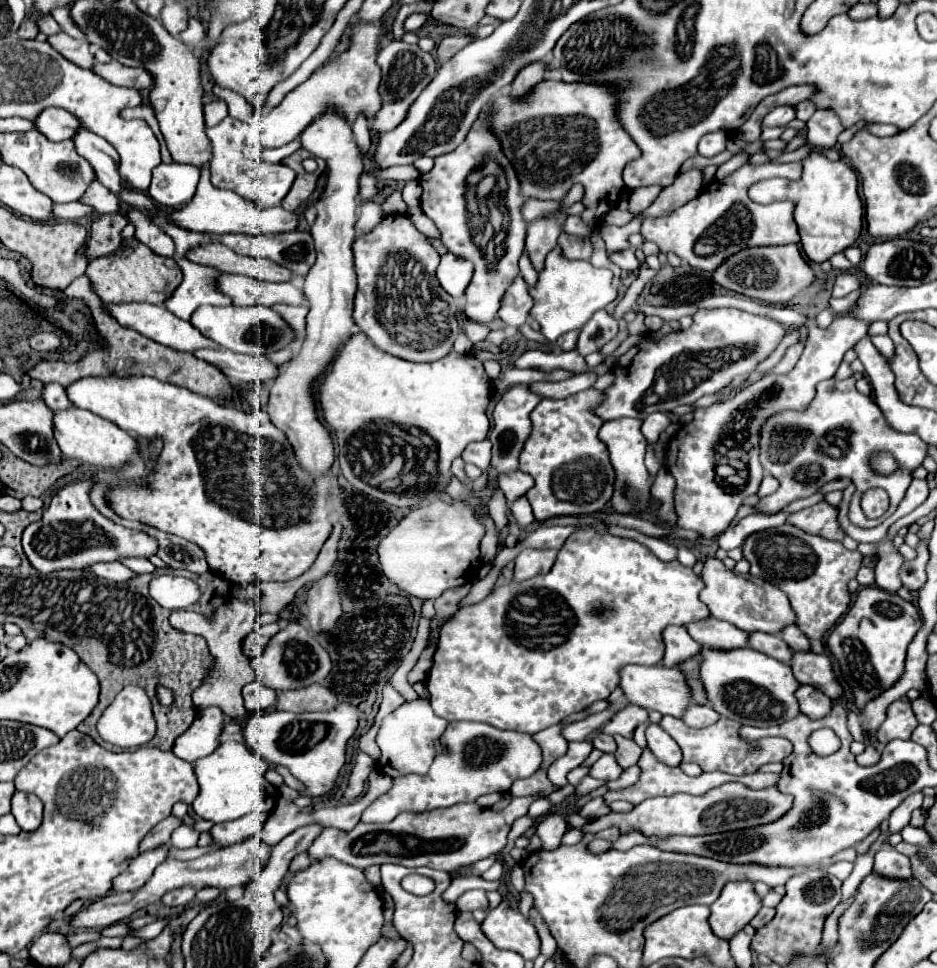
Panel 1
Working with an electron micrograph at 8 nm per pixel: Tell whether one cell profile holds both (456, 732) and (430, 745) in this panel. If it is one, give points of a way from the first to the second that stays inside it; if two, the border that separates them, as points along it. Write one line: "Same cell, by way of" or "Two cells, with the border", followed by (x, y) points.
Two cells, with the border (394, 778), (410, 774), (427, 775), (435, 757), (444, 754), (446, 750), (446, 747), (441, 743), (441, 739), (449, 726), (449, 722)

